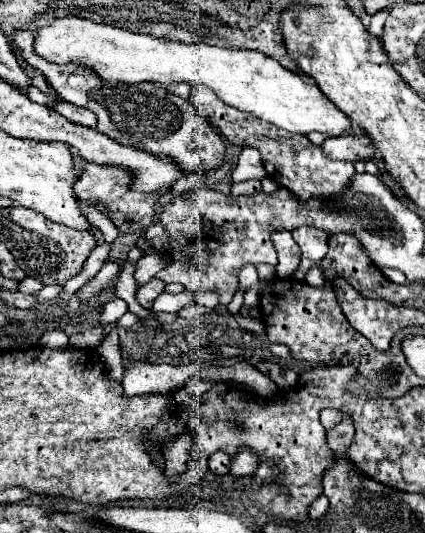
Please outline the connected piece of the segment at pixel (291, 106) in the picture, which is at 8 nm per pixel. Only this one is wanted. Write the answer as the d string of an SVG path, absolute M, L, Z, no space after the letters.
M63 16L63 18L53 18L51 24L41 26L33 32L35 36L35 54L41 58L55 62L55 64L67 64L67 62L77 62L83 66L89 66L101 80L105 82L161 82L161 84L171 84L171 82L189 82L189 84L205 84L215 90L215 94L229 106L235 106L243 112L255 114L257 118L271 122L287 132L293 134L309 134L313 130L329 134L329 136L339 136L351 126L347 124L347 116L325 96L321 94L319 86L313 82L309 76L295 74L287 68L283 68L275 58L265 56L263 52L255 50L231 50L231 48L219 48L211 46L205 42L197 44L181 44L173 40L159 40L153 36L143 36L143 34L133 34L121 28L111 28L105 24L95 24L85 18L77 16Z

